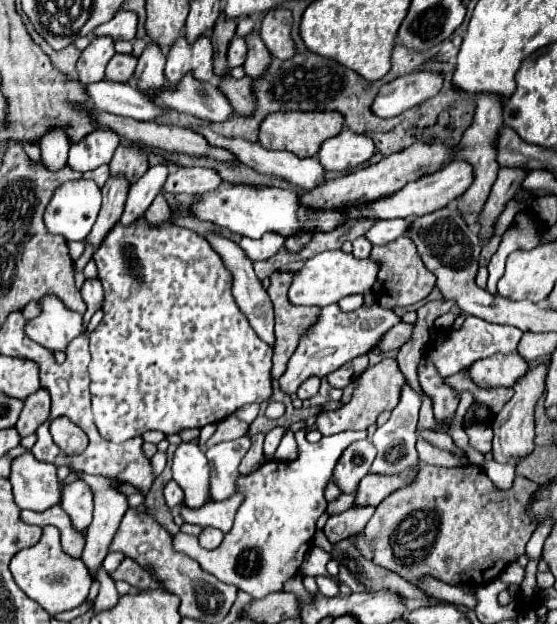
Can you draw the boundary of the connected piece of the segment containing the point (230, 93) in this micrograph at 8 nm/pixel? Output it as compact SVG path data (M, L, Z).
M227 73L219 79L217 87L227 97L227 101L231 103L231 107L237 113L241 113L241 115L253 113L253 93L249 93L249 77L235 79Z

